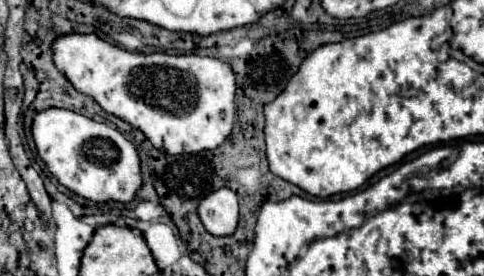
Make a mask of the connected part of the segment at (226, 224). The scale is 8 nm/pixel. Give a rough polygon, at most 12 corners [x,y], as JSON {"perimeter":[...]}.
{"perimeter":[[227,187],[199,203],[211,235],[233,235],[239,223],[237,195]]}

